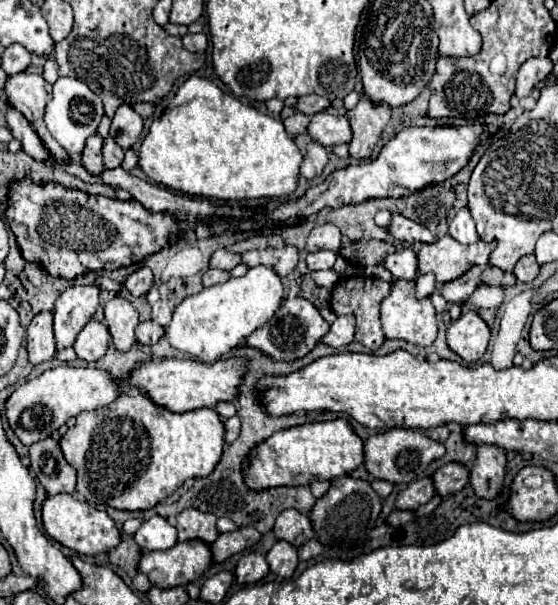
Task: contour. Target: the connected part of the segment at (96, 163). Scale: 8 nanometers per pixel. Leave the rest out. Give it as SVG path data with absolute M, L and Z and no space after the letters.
M98 134L90 136L86 140L86 148L82 152L82 166L92 174L98 176L104 172L104 162L102 162L102 138Z

